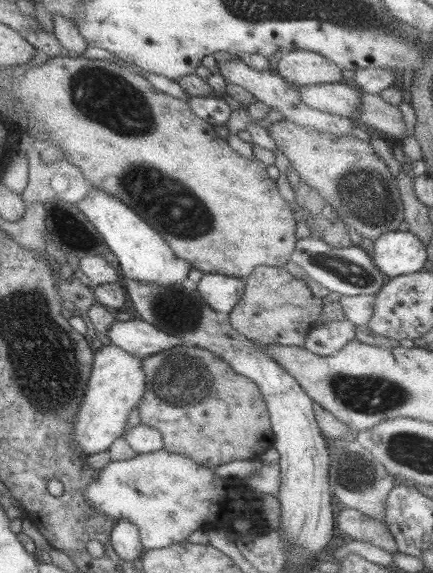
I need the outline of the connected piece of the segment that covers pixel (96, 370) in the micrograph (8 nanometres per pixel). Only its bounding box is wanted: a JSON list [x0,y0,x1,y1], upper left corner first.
[72,343,147,456]

